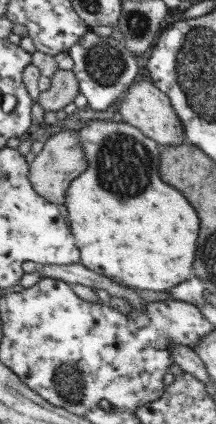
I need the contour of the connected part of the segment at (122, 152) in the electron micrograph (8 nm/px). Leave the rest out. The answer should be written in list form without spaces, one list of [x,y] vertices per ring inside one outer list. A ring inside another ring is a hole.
[[[88,121],[76,132],[87,167],[85,173],[70,181],[63,204],[75,247],[79,250],[78,262],[115,283],[145,291],[167,292],[185,281],[191,275],[199,221],[193,207],[179,195],[179,191],[159,181],[157,165],[153,163],[159,163],[161,148],[128,123]]]

